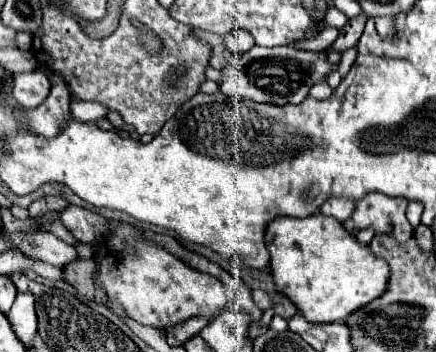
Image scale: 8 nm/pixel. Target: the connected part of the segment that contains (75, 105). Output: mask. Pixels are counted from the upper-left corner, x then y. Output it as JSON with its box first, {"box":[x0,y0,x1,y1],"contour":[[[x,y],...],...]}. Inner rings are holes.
{"box":[70,97,108,121],"contour":[[[70,97],[70,111],[72,117],[78,121],[98,121],[102,117],[106,117],[108,109],[96,101],[82,101],[78,97]]]}

